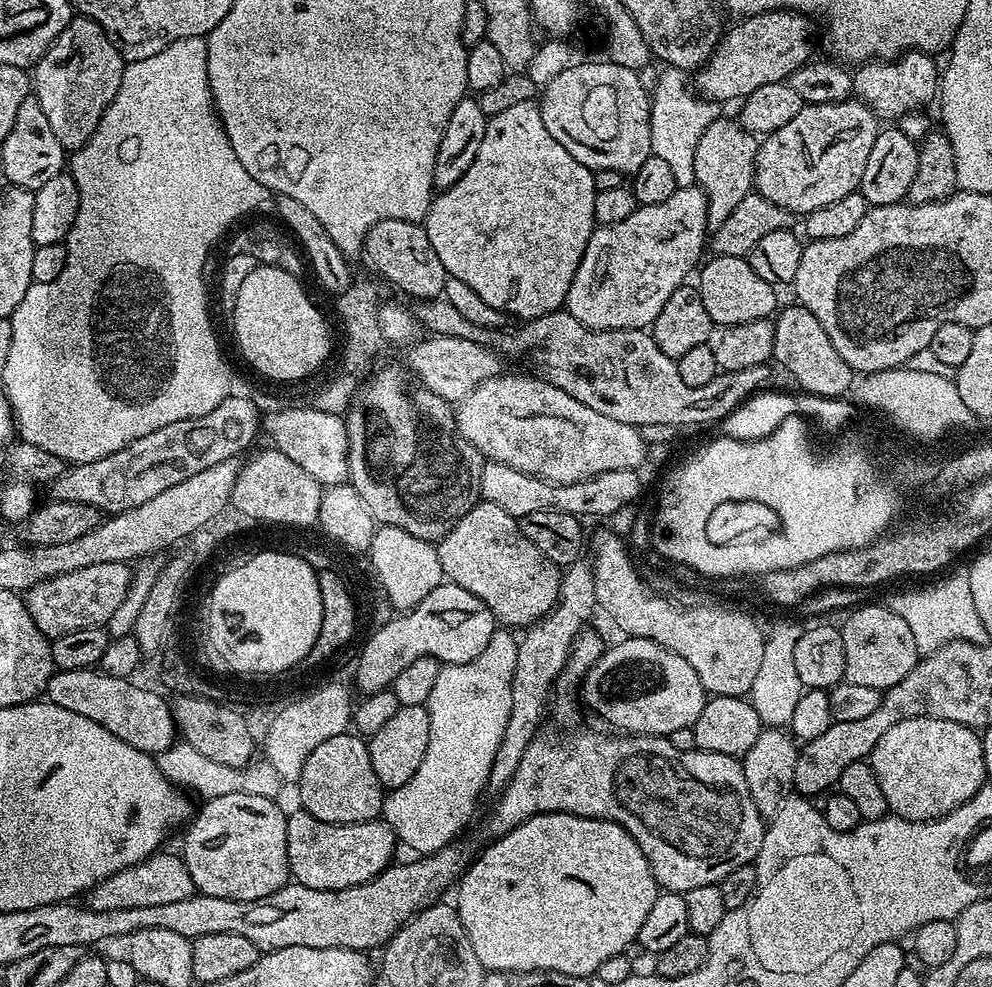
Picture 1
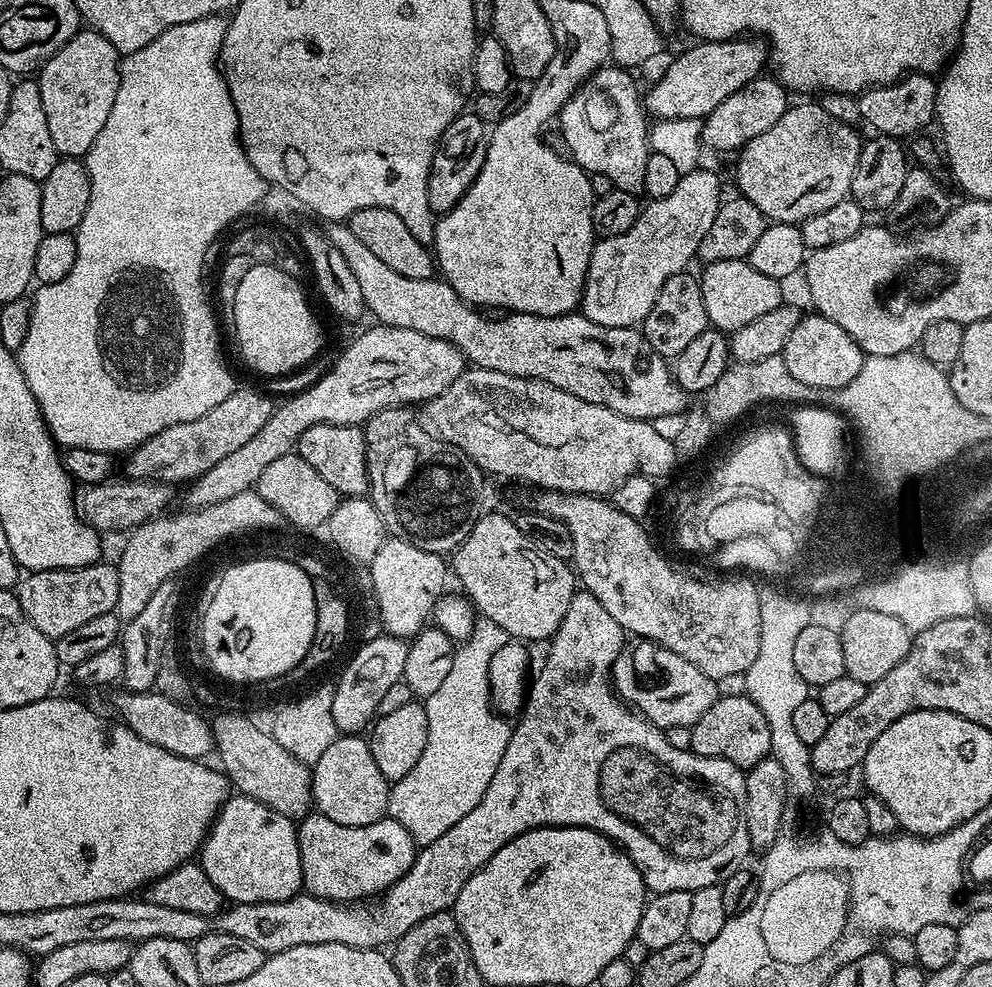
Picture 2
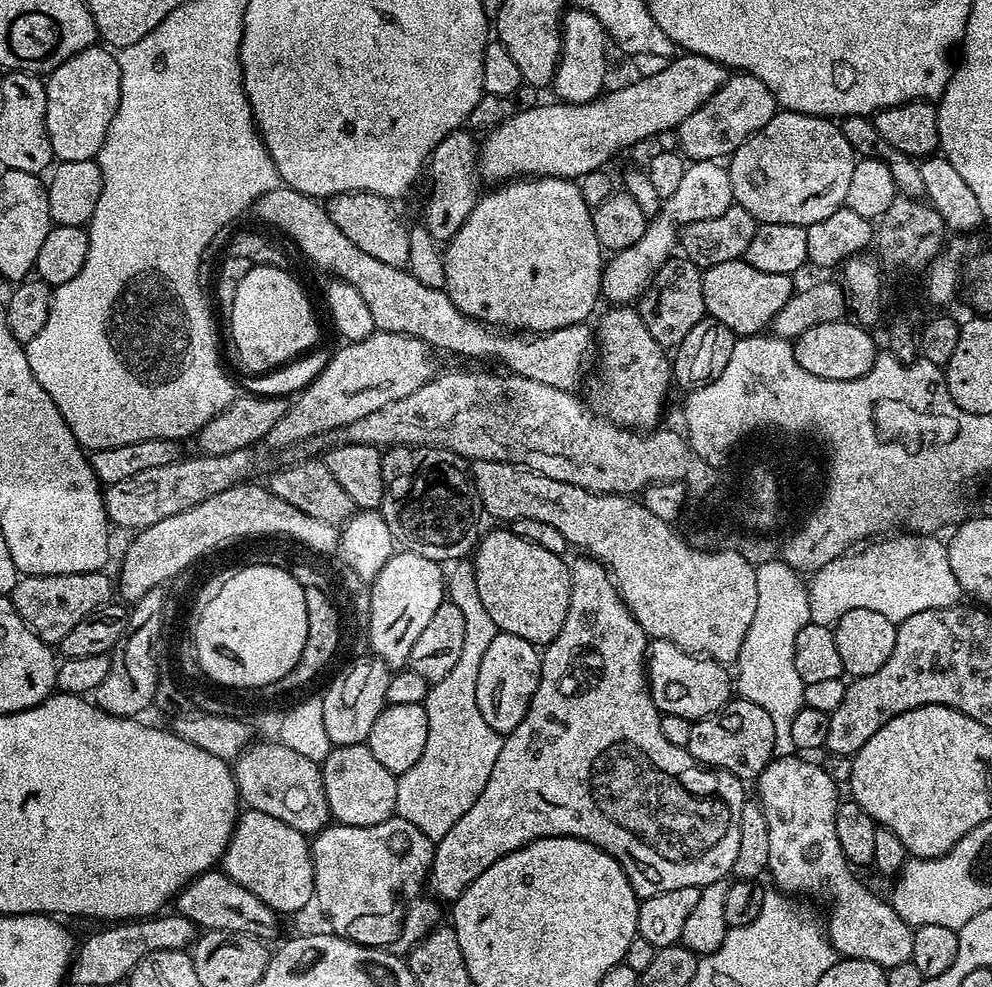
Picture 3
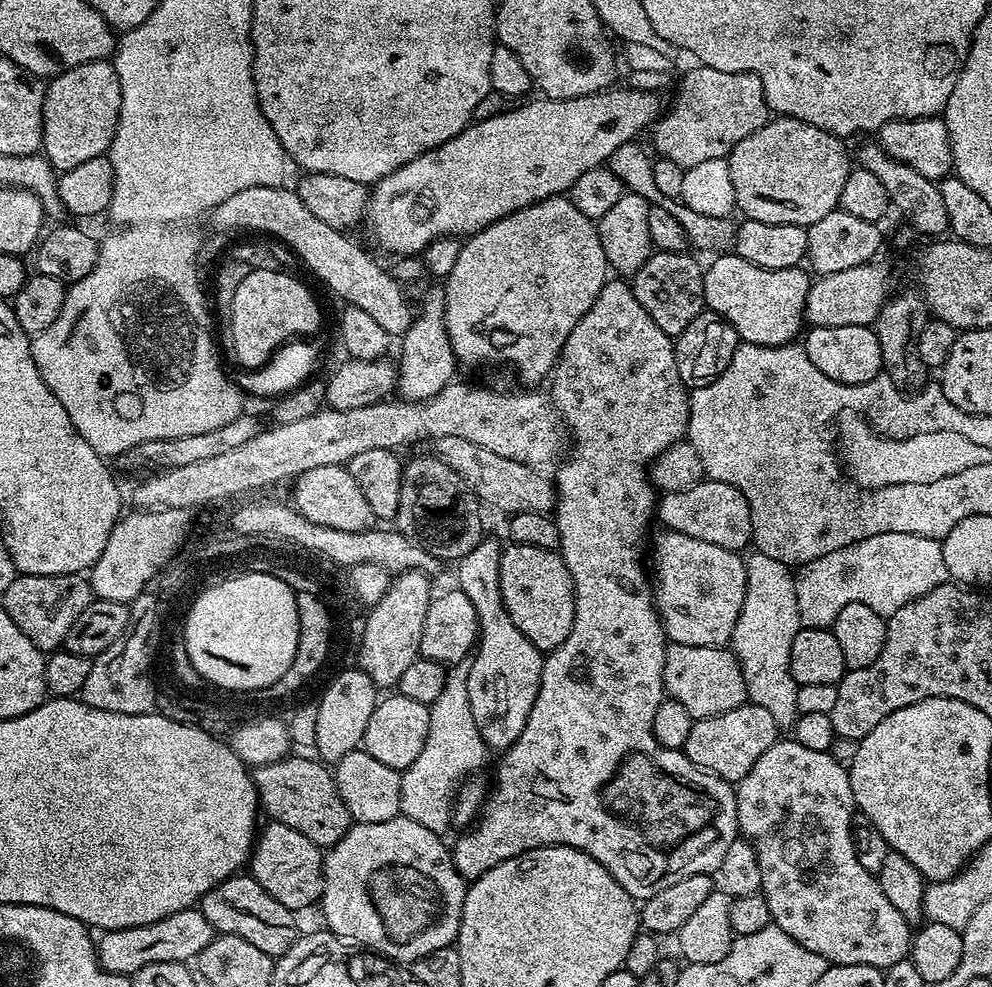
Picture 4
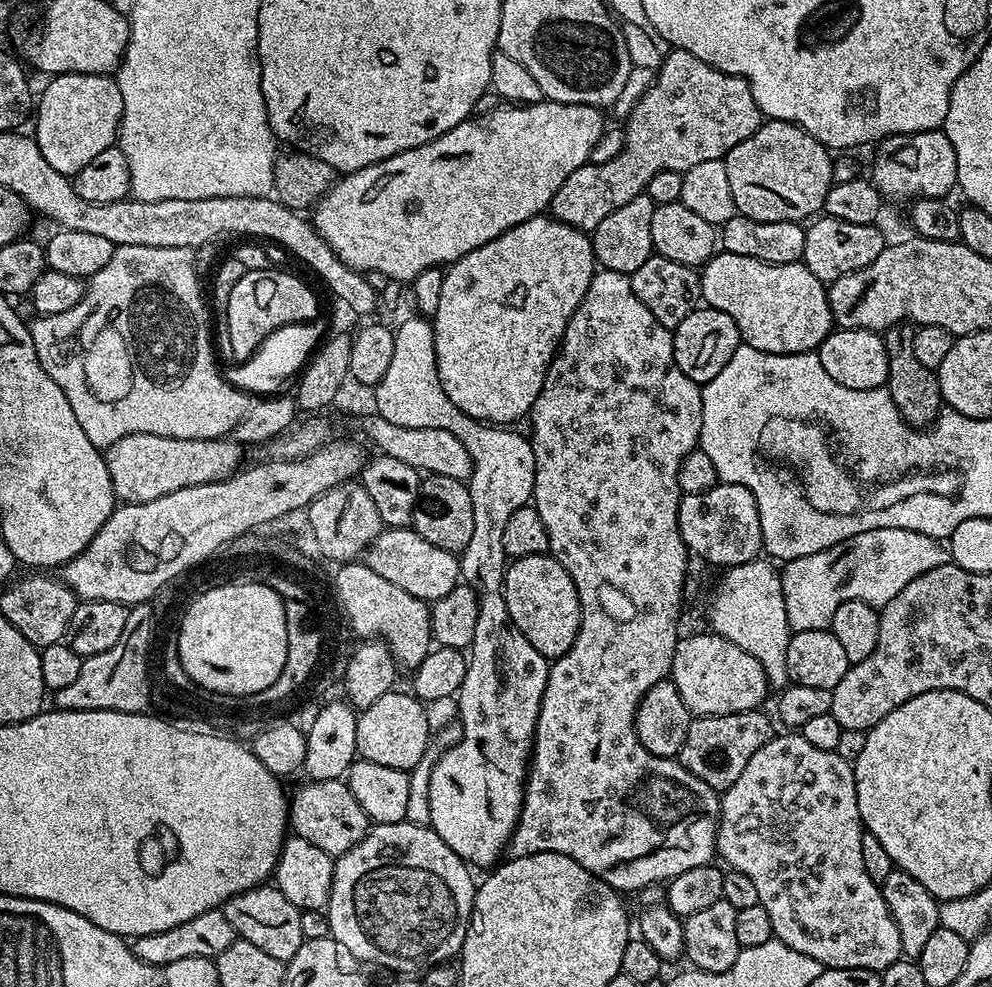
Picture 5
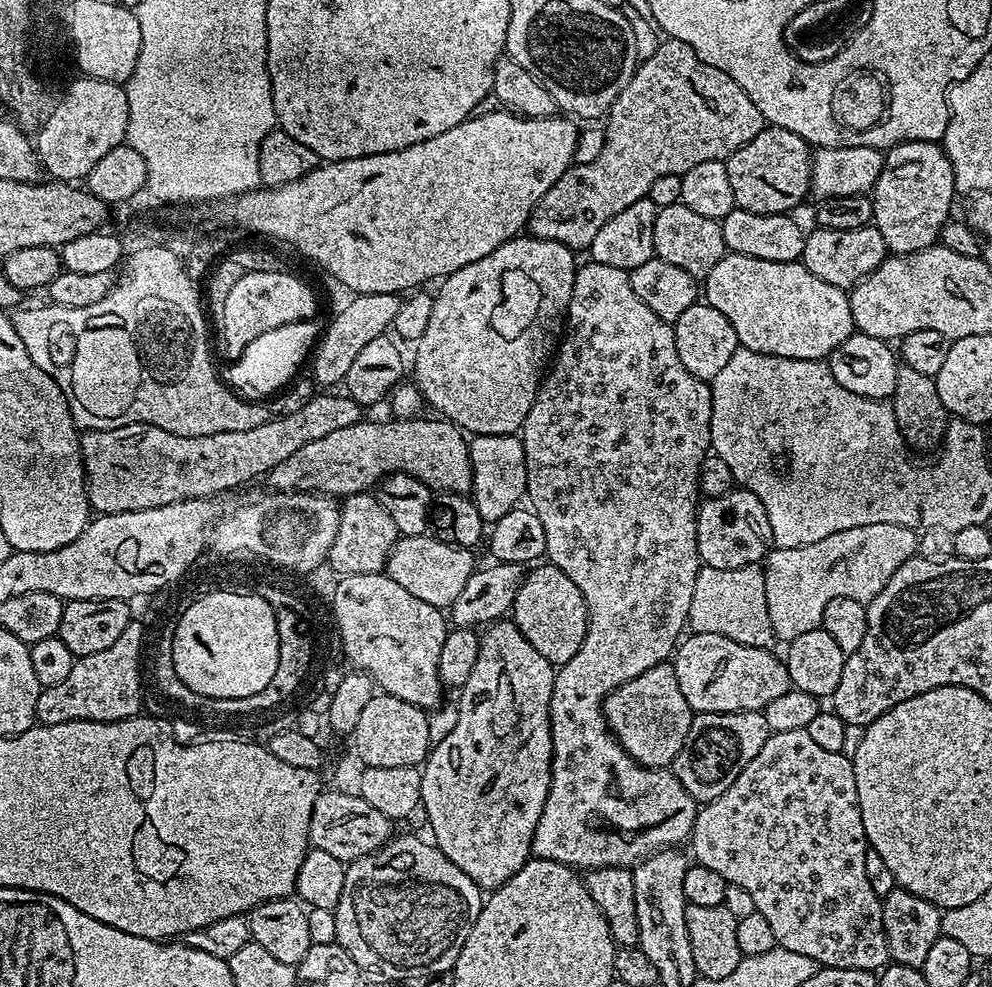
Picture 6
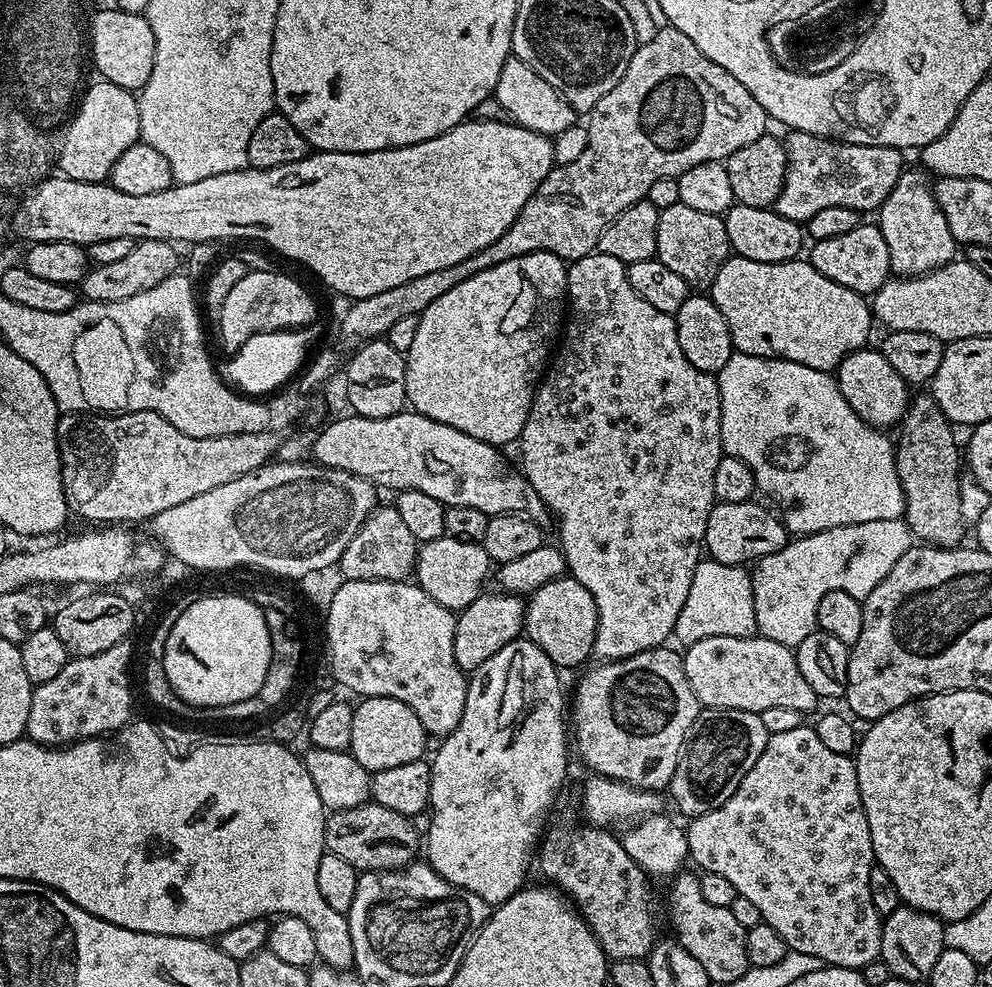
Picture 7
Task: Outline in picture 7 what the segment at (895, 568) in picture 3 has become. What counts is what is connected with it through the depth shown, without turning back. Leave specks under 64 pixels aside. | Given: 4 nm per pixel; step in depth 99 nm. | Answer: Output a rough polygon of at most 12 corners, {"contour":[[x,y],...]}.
{"contour":[[903,519],[789,539],[751,565],[756,632],[796,649],[818,602],[863,602],[914,547]]}

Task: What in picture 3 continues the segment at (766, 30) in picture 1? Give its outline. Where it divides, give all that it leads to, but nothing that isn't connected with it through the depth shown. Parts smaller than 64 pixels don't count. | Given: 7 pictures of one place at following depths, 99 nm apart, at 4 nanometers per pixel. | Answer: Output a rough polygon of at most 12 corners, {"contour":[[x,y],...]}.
{"contour":[[680,54],[487,133],[481,181],[579,181],[679,128],[730,75]]}

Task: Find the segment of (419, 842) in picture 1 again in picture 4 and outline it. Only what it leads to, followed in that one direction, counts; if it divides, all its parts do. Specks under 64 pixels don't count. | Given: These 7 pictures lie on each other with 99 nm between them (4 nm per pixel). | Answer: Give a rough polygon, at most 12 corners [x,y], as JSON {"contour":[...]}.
{"contour":[[468,660],[448,668],[402,815],[437,834],[490,749],[470,711]]}

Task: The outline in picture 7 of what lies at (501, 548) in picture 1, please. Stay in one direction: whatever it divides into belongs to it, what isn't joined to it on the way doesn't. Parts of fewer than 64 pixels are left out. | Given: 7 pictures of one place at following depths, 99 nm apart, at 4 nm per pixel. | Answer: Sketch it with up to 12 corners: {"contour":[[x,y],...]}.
{"contour":[[563,575],[527,597],[523,635],[557,669],[594,656],[598,606]]}

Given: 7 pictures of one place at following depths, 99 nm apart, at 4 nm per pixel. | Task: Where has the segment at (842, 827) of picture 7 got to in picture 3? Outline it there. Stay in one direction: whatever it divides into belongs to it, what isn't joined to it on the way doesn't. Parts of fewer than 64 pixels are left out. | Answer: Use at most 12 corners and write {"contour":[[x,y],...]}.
{"contour":[[776,756],[755,781],[768,872],[785,894],[832,900],[841,957],[911,960],[914,928],[838,842],[838,783]]}

